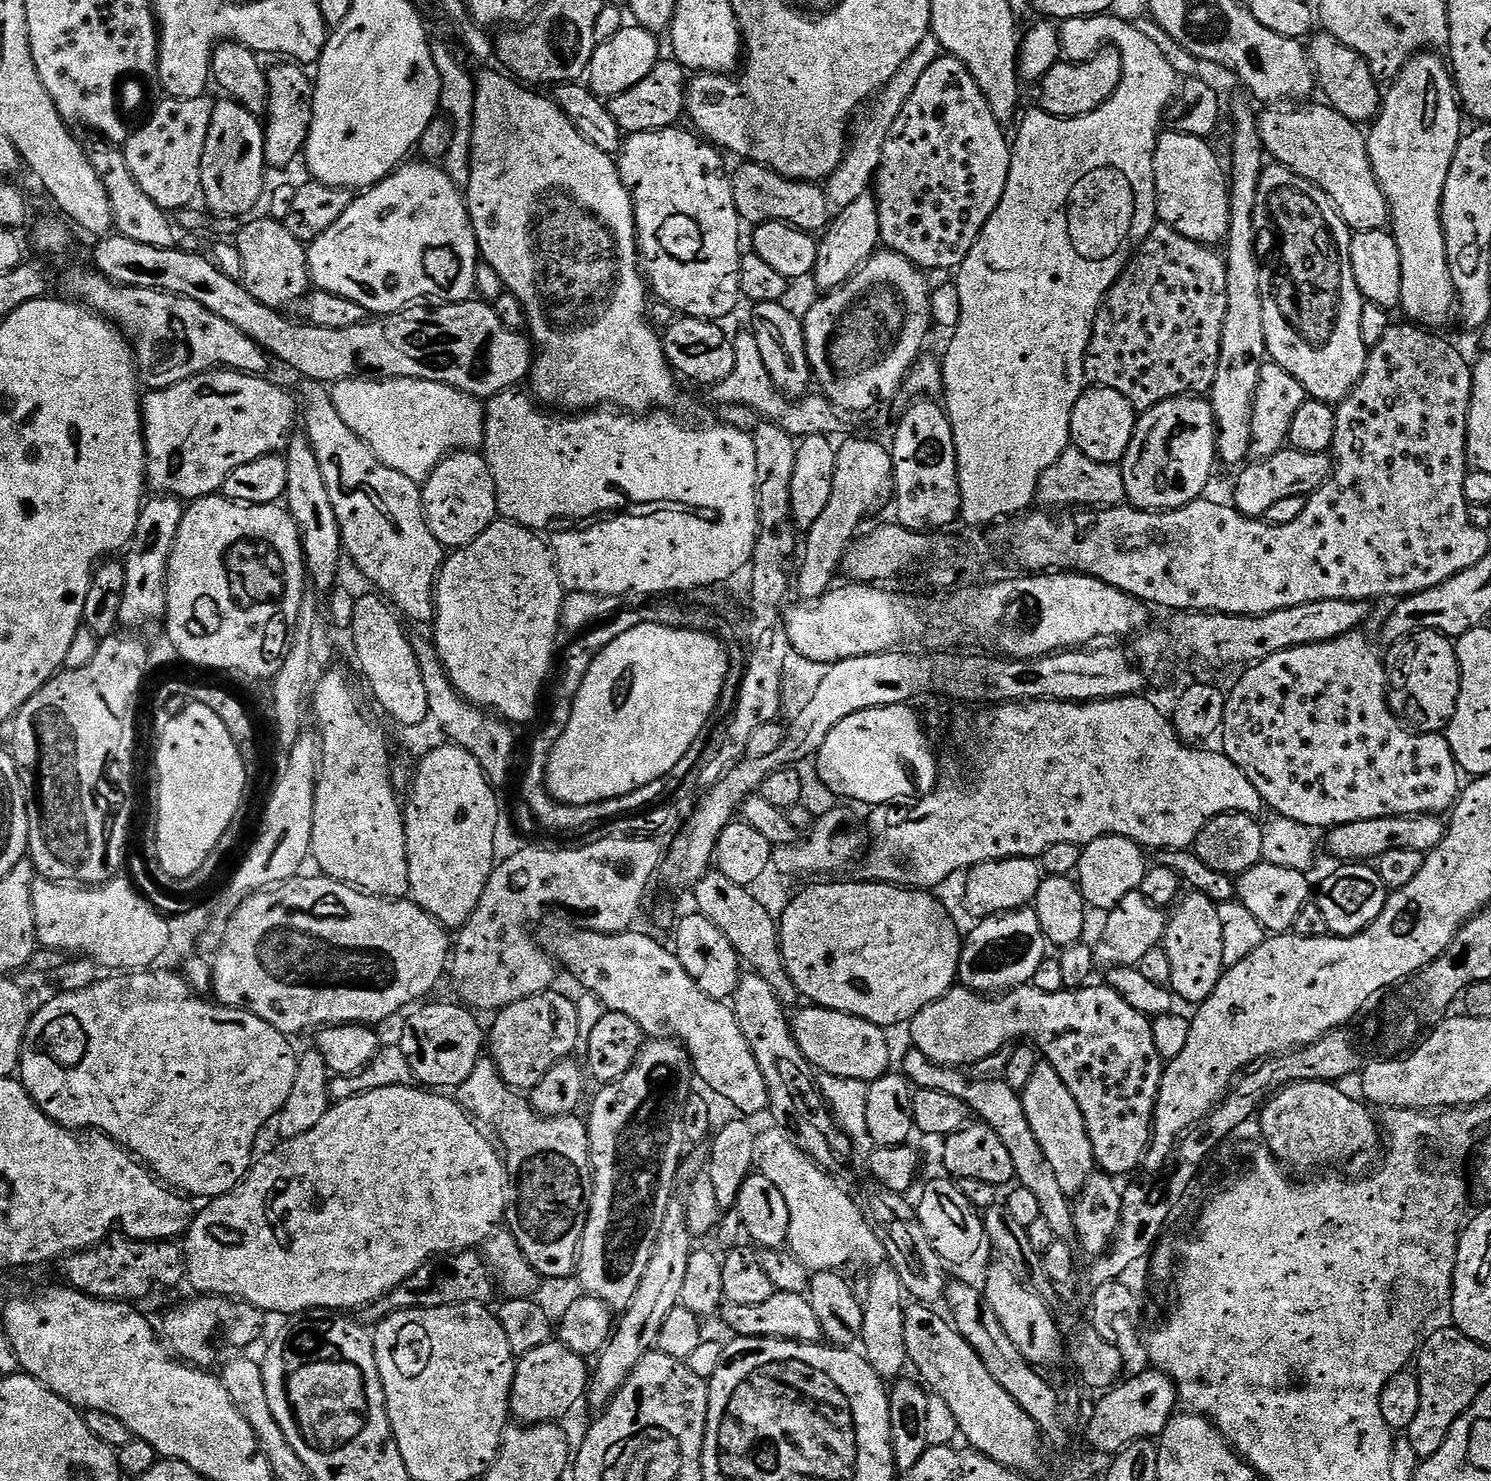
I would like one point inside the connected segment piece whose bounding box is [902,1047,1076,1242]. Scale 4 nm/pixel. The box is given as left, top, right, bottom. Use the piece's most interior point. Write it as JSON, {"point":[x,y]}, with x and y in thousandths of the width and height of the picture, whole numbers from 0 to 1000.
{"point":[671,749]}

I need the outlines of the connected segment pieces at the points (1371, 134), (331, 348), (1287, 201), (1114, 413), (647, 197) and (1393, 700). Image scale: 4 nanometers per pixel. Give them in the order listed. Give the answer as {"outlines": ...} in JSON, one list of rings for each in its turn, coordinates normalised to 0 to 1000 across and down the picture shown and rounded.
{"outlines":[[[[956,34],[950,35],[944,41],[942,47],[936,51],[936,53],[930,57],[927,65],[926,78],[916,89],[918,106],[923,122],[931,134],[932,156],[938,163],[938,172],[940,174],[940,201],[938,210],[942,211],[944,213],[942,214],[946,218],[958,223],[966,223],[968,219],[973,217],[974,213],[975,216],[978,211],[977,194],[973,188],[966,142],[970,128],[970,117],[973,117],[973,109],[975,109],[975,104],[978,101],[981,91],[979,78],[981,79],[981,71],[978,67],[972,41],[962,34]]],[[[73,158],[66,163],[62,172],[64,183],[78,192],[85,194],[97,194],[113,197],[117,200],[123,200],[125,203],[133,204],[141,209],[141,212],[146,212],[154,220],[160,220],[162,226],[170,228],[173,234],[176,234],[180,241],[188,243],[193,248],[197,248],[204,257],[213,257],[215,259],[222,261],[227,257],[239,255],[254,255],[256,257],[269,257],[278,255],[286,258],[294,258],[299,261],[304,261],[313,266],[320,269],[329,269],[345,263],[355,256],[358,242],[358,235],[355,228],[351,223],[342,223],[334,215],[332,207],[321,201],[311,203],[309,205],[296,205],[295,208],[284,208],[287,207],[274,207],[269,211],[256,213],[247,215],[240,220],[232,220],[232,223],[219,223],[216,220],[211,220],[201,215],[195,216],[190,210],[178,207],[165,196],[165,193],[157,188],[152,188],[149,182],[139,172],[132,170],[123,170],[120,166],[107,168],[97,164],[90,163],[80,158]]],[[[858,112],[848,113],[844,123],[841,155],[842,174],[845,178],[846,217],[852,245],[868,253],[879,269],[898,273],[915,254],[919,237],[913,231],[913,209],[916,203],[911,196],[911,190],[908,190],[905,177],[907,157],[895,136],[883,124],[876,123],[876,120]]],[[[737,261],[728,261],[718,282],[719,300],[734,312],[751,314],[762,292],[763,283],[763,276],[757,270],[753,269],[750,263]]],[[[451,85],[445,86],[441,89],[425,89],[418,95],[414,103],[414,113],[417,123],[424,131],[424,141],[427,142],[427,161],[429,168],[431,183],[436,192],[436,197],[442,205],[452,207],[457,214],[464,213],[467,216],[476,216],[478,217],[486,217],[486,215],[498,205],[496,199],[496,154],[498,149],[495,142],[492,139],[492,128],[491,128],[491,120],[489,114],[486,114],[486,106],[476,95],[470,93],[466,88],[458,89],[458,86]]],[[[952,427],[938,432],[930,440],[931,476],[945,492],[952,496],[966,496],[970,492],[978,477],[979,450],[976,434],[964,427]]]]}

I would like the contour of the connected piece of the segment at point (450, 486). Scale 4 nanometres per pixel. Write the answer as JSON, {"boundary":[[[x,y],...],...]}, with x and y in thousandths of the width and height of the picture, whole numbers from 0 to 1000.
{"boundary":[[[321,305],[319,305],[304,305],[298,309],[296,313],[288,320],[288,323],[283,327],[284,336],[284,349],[294,366],[297,367],[298,371],[305,371],[311,370],[323,358],[326,358],[333,350],[333,332],[331,331],[331,323],[329,320],[329,315],[327,311]]]}

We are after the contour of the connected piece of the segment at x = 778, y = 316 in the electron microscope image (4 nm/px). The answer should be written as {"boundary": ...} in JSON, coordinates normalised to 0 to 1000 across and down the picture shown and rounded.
{"boundary":[[[511,204],[506,206],[507,211],[504,213],[503,223],[507,228],[507,233],[519,255],[519,261],[529,269],[539,269],[543,267],[542,259],[545,259],[545,248],[542,246],[539,220],[536,213],[533,213],[530,209],[526,208],[524,204]]]}

